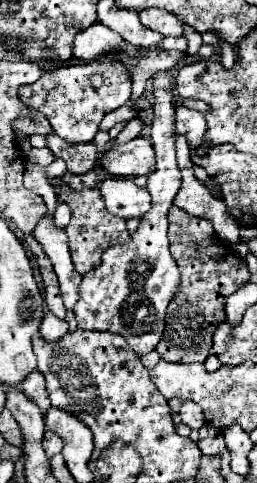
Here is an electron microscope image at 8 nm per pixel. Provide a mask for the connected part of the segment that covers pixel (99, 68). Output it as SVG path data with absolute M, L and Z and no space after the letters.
M100 59L46 71L36 83L20 87L18 97L26 107L42 111L52 129L68 143L92 141L104 115L122 107L132 97L132 77L124 63L116 59Z

